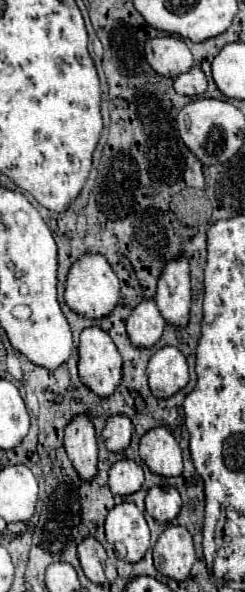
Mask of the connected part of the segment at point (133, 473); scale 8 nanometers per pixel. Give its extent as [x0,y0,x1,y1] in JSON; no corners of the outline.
[110,459,144,497]

